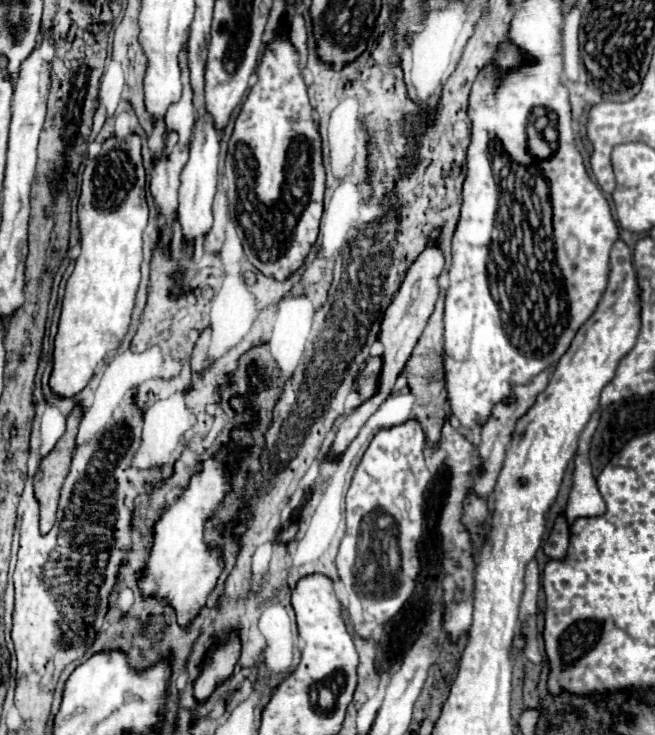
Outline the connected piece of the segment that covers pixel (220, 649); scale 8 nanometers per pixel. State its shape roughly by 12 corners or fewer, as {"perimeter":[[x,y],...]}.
{"perimeter":[[234,630],[214,646],[194,682],[194,700],[204,704],[232,676],[240,658]]}

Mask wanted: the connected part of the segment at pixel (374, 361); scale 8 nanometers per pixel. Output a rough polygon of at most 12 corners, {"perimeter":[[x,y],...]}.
{"perimeter":[[368,358],[358,374],[362,400],[376,392],[380,358]]}

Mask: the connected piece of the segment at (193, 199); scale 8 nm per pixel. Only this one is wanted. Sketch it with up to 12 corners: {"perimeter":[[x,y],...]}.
{"perimeter":[[196,120],[180,176],[184,242],[212,228],[220,138]]}

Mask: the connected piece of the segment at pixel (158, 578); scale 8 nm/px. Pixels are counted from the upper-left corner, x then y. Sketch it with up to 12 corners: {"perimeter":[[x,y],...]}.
{"perimeter":[[252,428],[202,464],[154,524],[140,588],[188,624],[222,572],[202,540]]}

